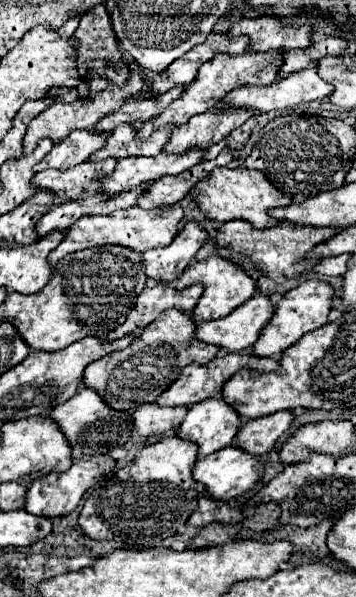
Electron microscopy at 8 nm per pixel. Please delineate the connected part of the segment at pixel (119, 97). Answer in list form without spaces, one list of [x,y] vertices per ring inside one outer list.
[[[125,62],[125,64],[129,68],[129,76],[123,82],[123,86],[117,88],[117,84],[113,80],[95,74],[89,80],[89,96],[87,98],[77,98],[75,102],[55,102],[53,106],[49,106],[47,110],[43,110],[39,116],[35,116],[29,122],[27,134],[23,138],[23,150],[25,150],[25,154],[31,154],[31,150],[35,150],[35,142],[39,142],[39,138],[51,138],[53,142],[59,142],[59,140],[63,140],[73,130],[79,130],[79,128],[91,130],[91,128],[95,128],[95,124],[105,114],[115,112],[127,98],[131,98],[135,94],[141,94],[145,90],[145,86],[147,86],[147,80],[143,78],[143,74],[139,70],[135,70],[133,64],[129,64],[129,62]]]

